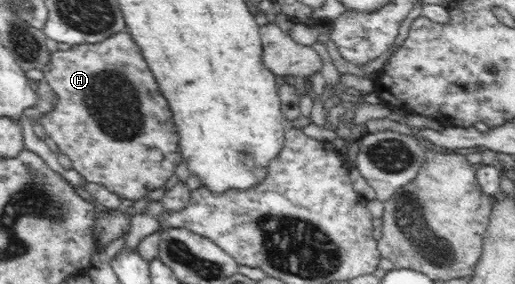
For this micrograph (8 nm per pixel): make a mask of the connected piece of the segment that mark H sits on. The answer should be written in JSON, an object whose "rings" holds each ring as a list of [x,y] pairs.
{"rings":[[[128,32],[114,34],[97,44],[74,45],[66,51],[58,50],[51,54],[42,70],[43,78],[58,96],[58,102],[39,122],[60,152],[70,158],[72,168],[84,177],[84,181],[104,186],[116,196],[133,201],[145,198],[151,190],[164,186],[177,164],[183,161],[176,123],[154,74]]]}

